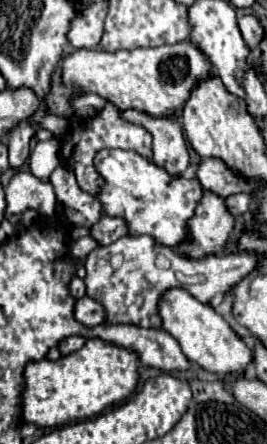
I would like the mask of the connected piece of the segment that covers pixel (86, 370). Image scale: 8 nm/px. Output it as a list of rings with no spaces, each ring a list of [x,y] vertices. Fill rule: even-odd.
[[[88,338],[86,344],[56,362],[40,360],[26,366],[24,378],[24,422],[40,428],[64,426],[76,420],[86,420],[108,406],[124,402],[138,384],[138,354],[130,348],[114,346],[102,338]]]

